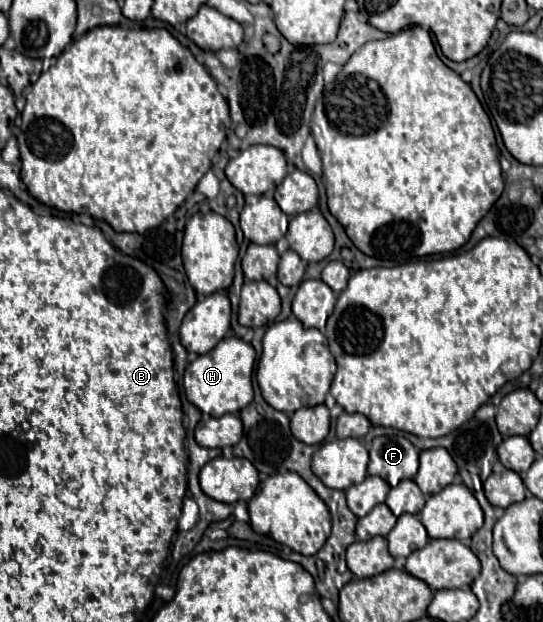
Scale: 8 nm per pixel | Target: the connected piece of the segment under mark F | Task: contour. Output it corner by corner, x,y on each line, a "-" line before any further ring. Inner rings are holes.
401,434
377,436
369,450
371,476
381,476
389,486
397,486
403,478
413,478
419,468
419,452

